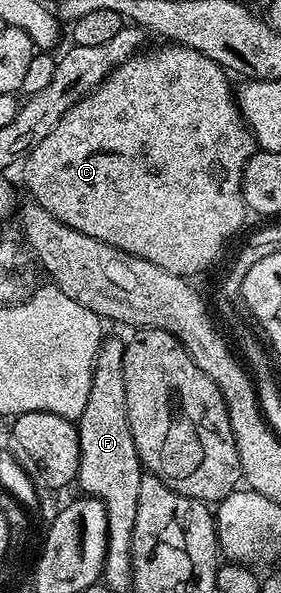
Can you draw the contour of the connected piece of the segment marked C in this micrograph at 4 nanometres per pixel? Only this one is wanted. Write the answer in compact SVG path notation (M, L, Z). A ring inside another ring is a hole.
M167 42L166 47L154 47L143 50L124 61L103 81L92 93L84 96L79 103L72 105L64 117L36 145L31 149L21 164L22 179L30 190L29 198L39 203L56 221L76 229L80 233L88 233L88 237L96 237L96 241L104 241L116 249L129 255L140 257L144 261L152 261L152 265L160 265L160 269L168 269L168 273L176 273L183 277L194 277L197 271L202 271L222 251L226 239L230 239L242 227L242 222L248 216L248 208L242 196L242 178L246 163L254 155L256 144L254 134L242 119L238 109L235 88L230 88L231 76L225 67L212 61L204 53L191 47L184 47L181 43Z

